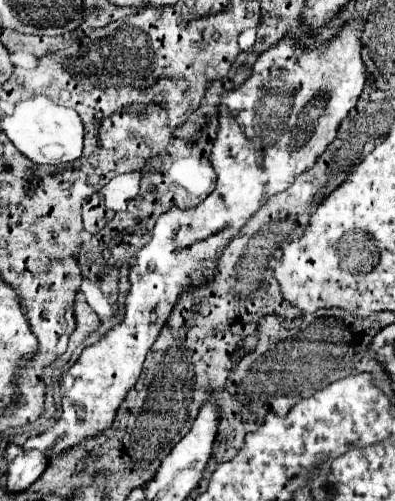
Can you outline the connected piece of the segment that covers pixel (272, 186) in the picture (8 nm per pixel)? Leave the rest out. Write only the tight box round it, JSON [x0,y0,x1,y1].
[24,23,364,457]

